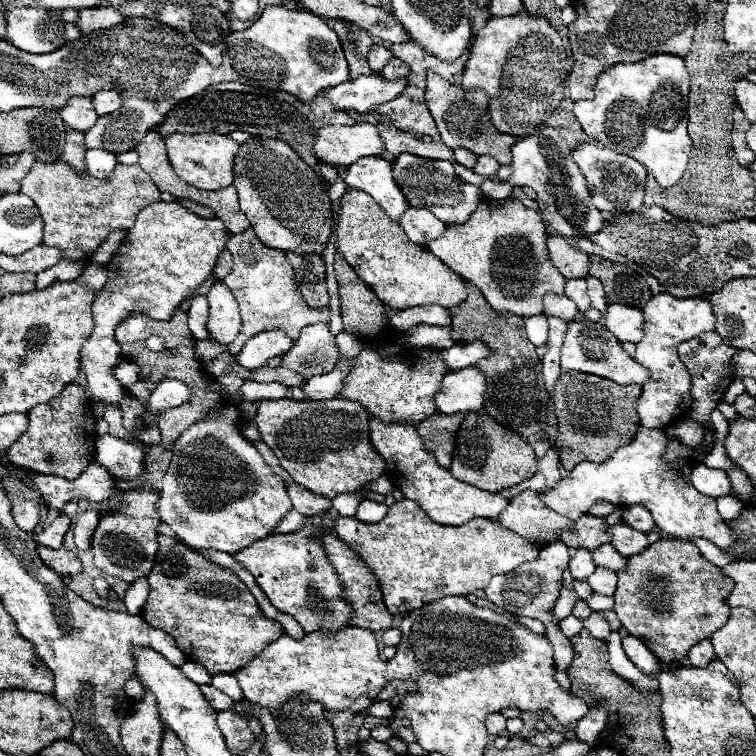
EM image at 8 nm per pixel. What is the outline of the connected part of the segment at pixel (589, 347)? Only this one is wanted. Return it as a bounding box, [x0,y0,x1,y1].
[561,319,649,387]

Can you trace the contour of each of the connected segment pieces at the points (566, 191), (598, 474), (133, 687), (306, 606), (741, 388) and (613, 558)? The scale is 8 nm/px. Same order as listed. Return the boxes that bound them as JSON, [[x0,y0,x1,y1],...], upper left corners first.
[[481,125,605,239],[543,429,737,551],[125,677,143,701],[233,517,351,633],[725,379,745,405],[591,545,627,571]]

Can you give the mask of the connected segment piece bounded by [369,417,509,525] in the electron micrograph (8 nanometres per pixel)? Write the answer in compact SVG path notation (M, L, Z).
M373 417L369 421L369 441L373 449L387 461L385 475L403 493L403 497L419 503L419 507L441 525L463 525L475 517L497 519L503 507L509 503L501 493L487 493L469 483L463 483L441 467L431 451L425 449L423 439L413 423L383 423Z

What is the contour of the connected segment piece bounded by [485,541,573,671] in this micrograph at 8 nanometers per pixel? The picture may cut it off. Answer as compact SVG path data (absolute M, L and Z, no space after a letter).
M557 541L545 549L539 551L537 559L533 561L527 561L523 563L521 567L517 567L517 571L511 571L511 573L503 573L503 575L497 575L491 579L489 587L485 589L485 595L491 603L495 603L497 607L505 609L507 613L513 613L513 615L527 615L527 617L535 617L539 621L543 621L545 625L545 636L553 649L555 649L555 667L557 669L567 669L571 665L571 657L573 657L573 649L571 649L571 643L569 639L562 634L558 623L553 621L552 611L557 597L559 597L559 591L561 591L561 575L563 571L567 569L567 563L569 563L571 555L569 555L569 549L565 547L565 543Z

